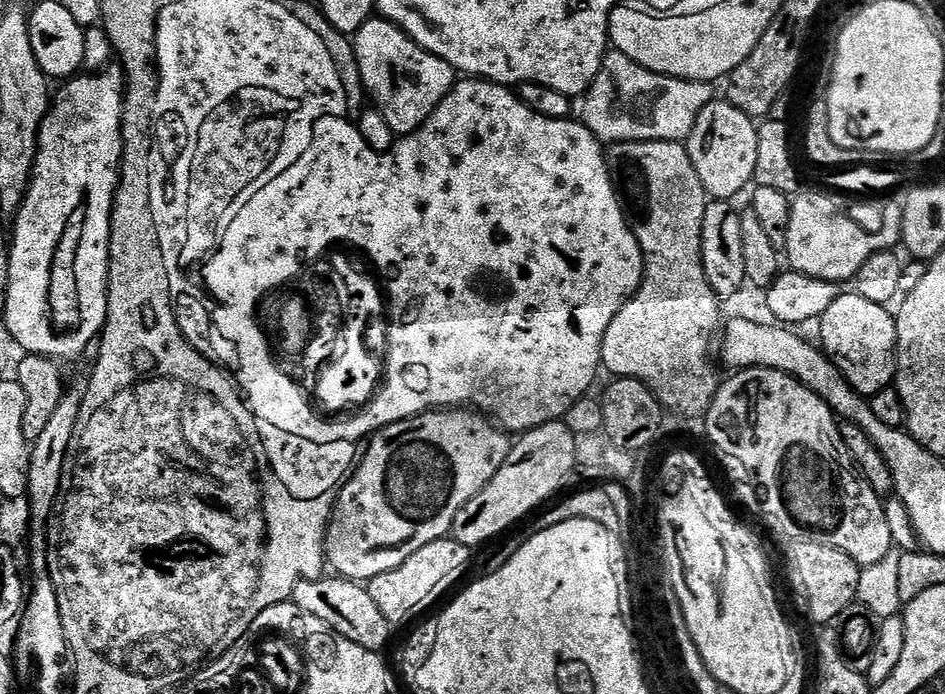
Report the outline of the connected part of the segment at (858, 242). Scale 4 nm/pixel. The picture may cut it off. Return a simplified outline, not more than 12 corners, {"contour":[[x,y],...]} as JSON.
{"contour":[[820,192],[792,200],[791,271],[851,281],[900,244],[902,207],[867,232]]}

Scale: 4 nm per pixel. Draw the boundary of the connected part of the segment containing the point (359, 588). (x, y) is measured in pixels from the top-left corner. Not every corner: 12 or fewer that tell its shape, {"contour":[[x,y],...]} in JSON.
{"contour":[[300,580],[292,600],[342,638],[383,653],[394,632],[367,587]]}

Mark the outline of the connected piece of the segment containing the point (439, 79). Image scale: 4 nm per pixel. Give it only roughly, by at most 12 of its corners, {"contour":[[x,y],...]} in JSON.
{"contour":[[396,24],[354,33],[360,83],[397,137],[417,132],[458,73]]}

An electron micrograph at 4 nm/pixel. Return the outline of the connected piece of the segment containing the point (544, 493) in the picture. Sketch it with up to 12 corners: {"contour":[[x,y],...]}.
{"contour":[[564,422],[511,445],[456,515],[451,539],[479,549],[535,513],[577,467]]}

